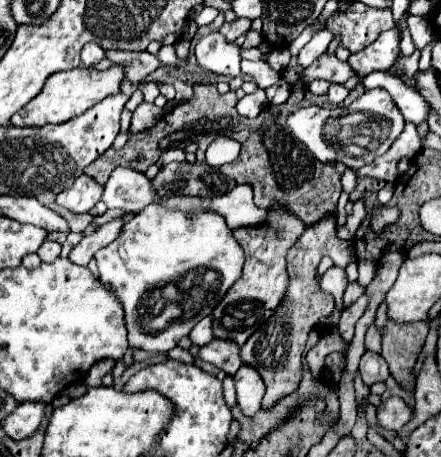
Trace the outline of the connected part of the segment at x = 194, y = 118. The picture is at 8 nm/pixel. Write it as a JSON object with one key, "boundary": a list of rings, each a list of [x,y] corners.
{"boundary":[[[292,58],[290,68],[296,74],[286,76],[286,80],[294,86],[290,100],[286,104],[276,106],[276,108],[266,106],[258,114],[258,118],[250,120],[236,112],[236,96],[232,92],[222,96],[222,94],[218,94],[216,86],[194,86],[194,96],[190,100],[176,104],[176,108],[166,112],[152,128],[134,134],[124,144],[124,148],[120,148],[120,150],[110,148],[108,152],[104,152],[100,158],[96,158],[84,170],[84,174],[104,186],[114,168],[126,166],[126,168],[134,168],[138,172],[146,172],[148,166],[160,158],[162,150],[184,148],[190,142],[196,142],[200,146],[198,162],[204,162],[204,152],[206,152],[208,144],[218,136],[230,136],[236,142],[240,142],[240,146],[242,146],[240,156],[234,162],[234,180],[238,184],[250,182],[254,186],[254,202],[260,208],[280,206],[280,208],[288,210],[290,214],[298,216],[306,226],[314,226],[326,216],[338,216],[336,204],[338,204],[338,196],[342,192],[340,174],[346,170],[346,166],[330,164],[330,162],[324,164],[324,162],[316,160],[308,150],[288,146],[290,138],[286,136],[286,118],[292,112],[296,112],[302,106],[324,106],[326,108],[326,106],[332,106],[332,102],[328,100],[328,96],[312,94],[302,84],[302,68],[296,64],[296,58]]]}

